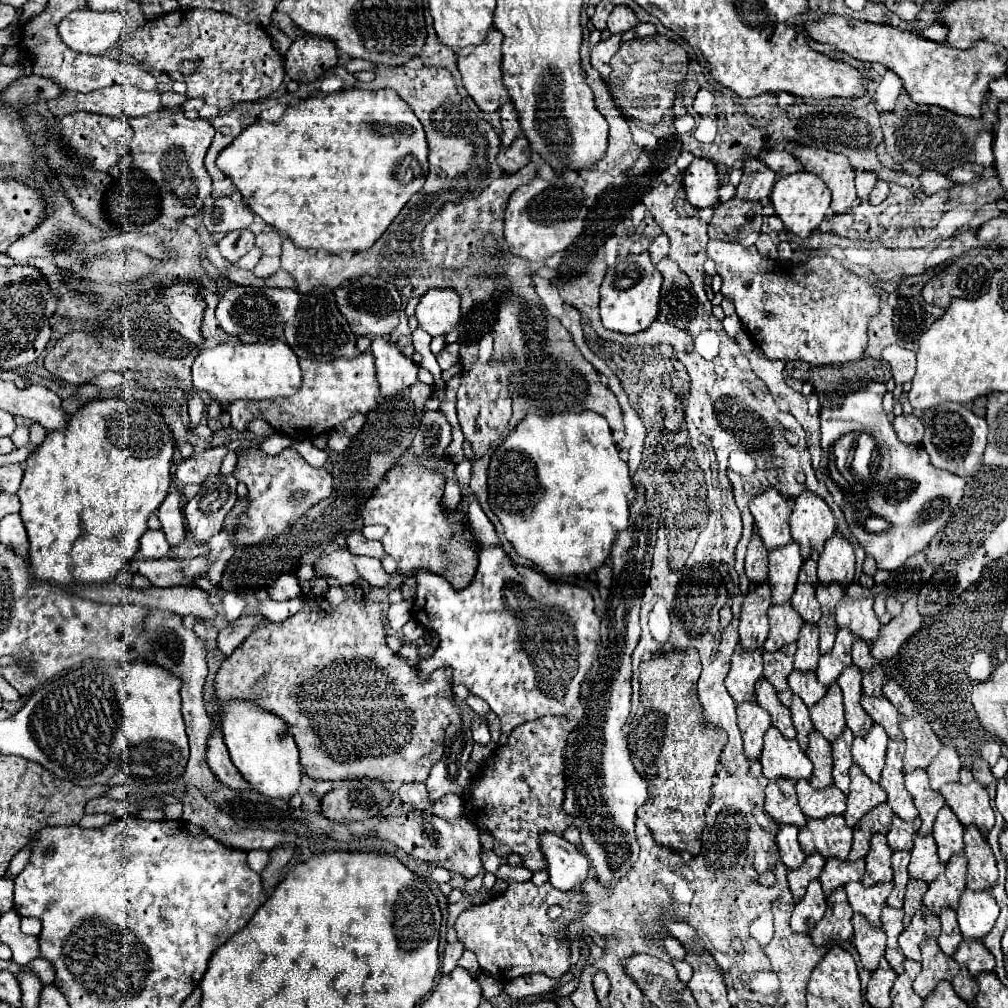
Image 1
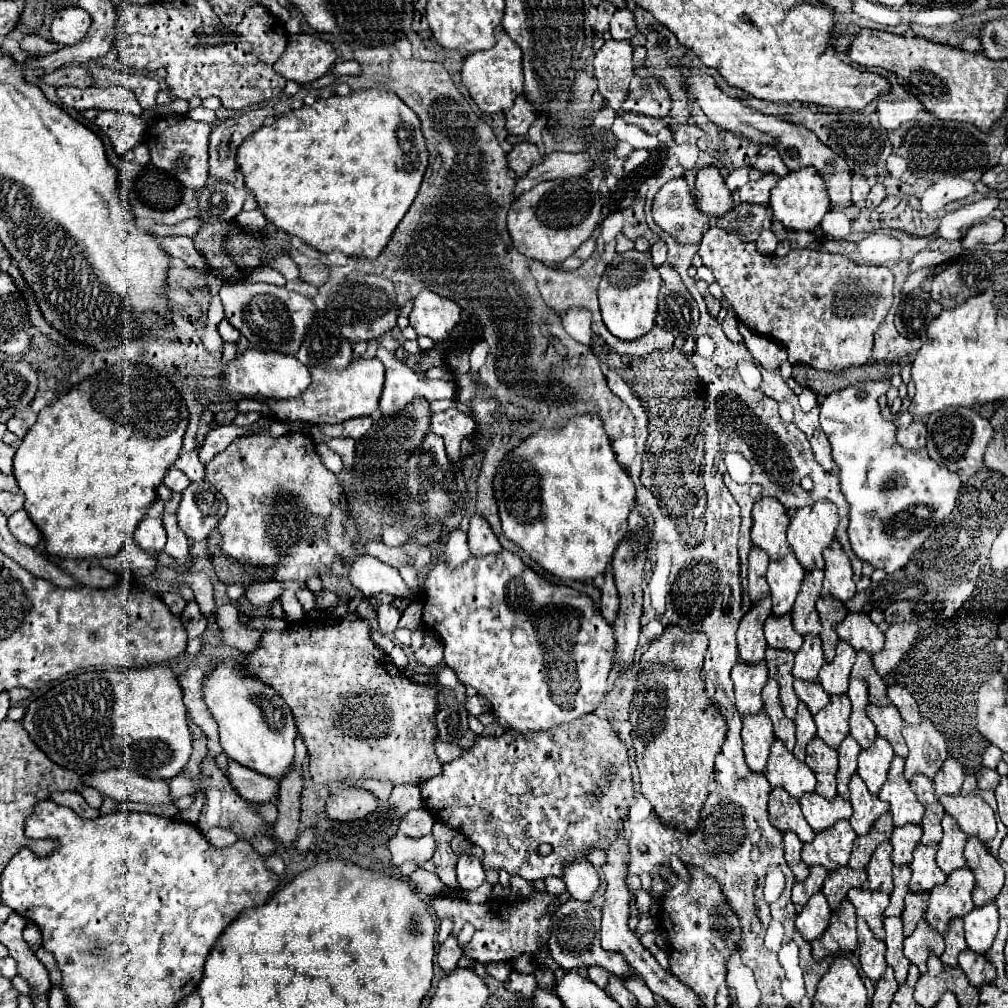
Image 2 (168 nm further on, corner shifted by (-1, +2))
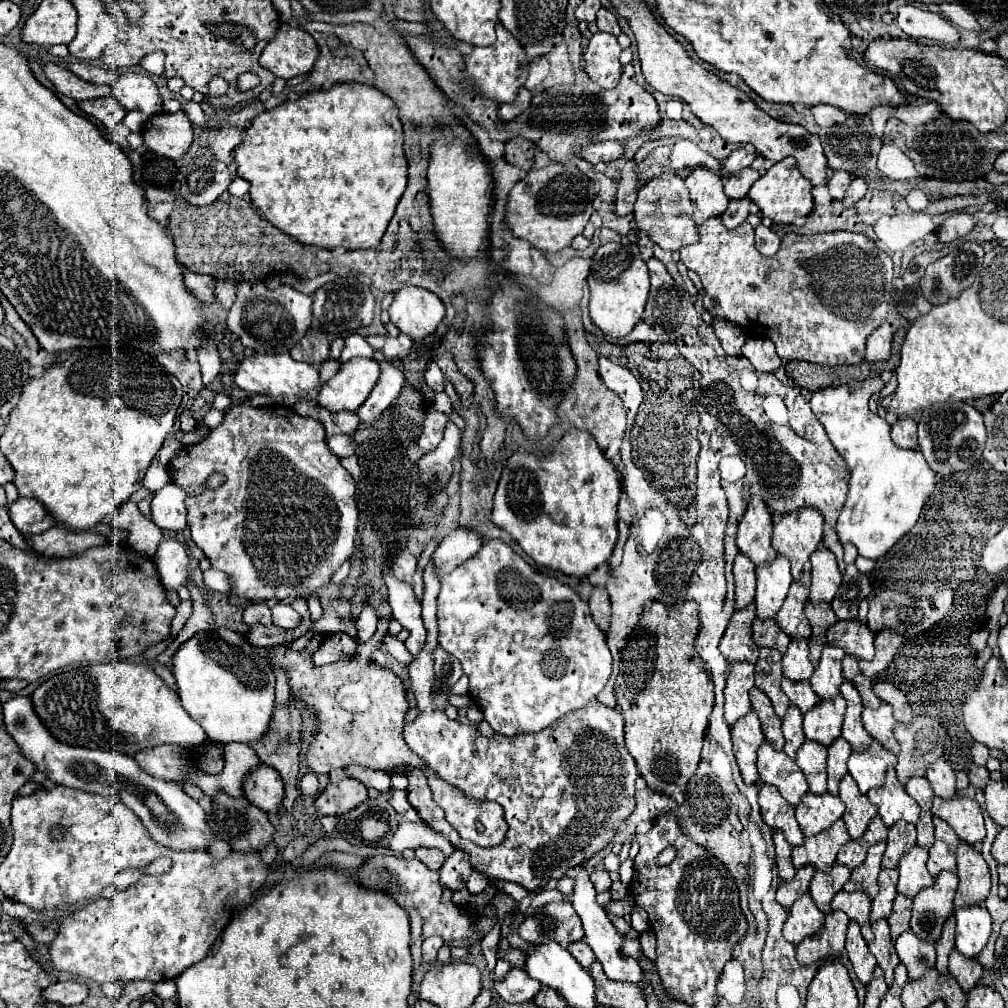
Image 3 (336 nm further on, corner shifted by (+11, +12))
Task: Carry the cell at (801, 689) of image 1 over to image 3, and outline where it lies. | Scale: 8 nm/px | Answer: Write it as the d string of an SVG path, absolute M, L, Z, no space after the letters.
M782 679L782 691L788 695L788 699L800 709L800 711L808 711L812 709L820 699L814 693L814 689L810 687L808 681L792 681L792 679Z

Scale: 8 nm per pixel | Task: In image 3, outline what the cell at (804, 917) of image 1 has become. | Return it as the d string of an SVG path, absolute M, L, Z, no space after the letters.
M800 895L790 907L788 919L784 923L784 937L798 945L804 937L814 935L824 923L824 913L814 905L810 895Z

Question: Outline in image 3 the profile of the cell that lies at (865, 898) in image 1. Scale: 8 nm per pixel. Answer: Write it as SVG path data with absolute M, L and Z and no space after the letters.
M838 891L832 899L832 909L844 911L852 921L856 921L862 929L864 939L870 943L874 939L872 929L870 929L870 897L864 891Z

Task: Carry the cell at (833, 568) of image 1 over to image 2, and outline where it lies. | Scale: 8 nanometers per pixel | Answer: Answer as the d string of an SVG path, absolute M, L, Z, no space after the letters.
M836 539L824 551L824 561L826 561L826 569L824 569L826 577L824 577L822 597L834 597L834 599L846 603L848 599L854 597L856 585L852 579L850 561Z

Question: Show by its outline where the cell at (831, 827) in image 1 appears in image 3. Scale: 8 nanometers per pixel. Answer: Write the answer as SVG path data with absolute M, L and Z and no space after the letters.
M838 819L830 829L820 831L818 835L806 837L802 845L792 849L792 863L794 867L812 865L820 871L830 871L830 867L836 861L838 849L850 839L844 821Z

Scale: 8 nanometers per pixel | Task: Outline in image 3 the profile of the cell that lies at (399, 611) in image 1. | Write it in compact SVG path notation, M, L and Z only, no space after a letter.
M364 605L358 621L356 621L356 629L358 629L358 643L368 641L374 631L376 631L376 623L378 623L378 615L370 605Z

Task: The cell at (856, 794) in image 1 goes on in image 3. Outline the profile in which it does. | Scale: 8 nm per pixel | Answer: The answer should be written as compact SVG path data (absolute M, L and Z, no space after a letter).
M848 773L840 781L840 799L846 805L846 811L842 815L846 829L852 839L858 839L866 831L870 819L876 815L876 807L866 795L858 791L854 779Z

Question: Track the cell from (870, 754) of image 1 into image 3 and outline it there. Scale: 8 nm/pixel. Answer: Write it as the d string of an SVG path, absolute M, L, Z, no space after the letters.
M872 741L866 751L852 753L848 759L848 773L854 777L860 793L866 795L868 789L880 787L884 781L884 773L888 767L894 767L896 755L886 751L882 743Z

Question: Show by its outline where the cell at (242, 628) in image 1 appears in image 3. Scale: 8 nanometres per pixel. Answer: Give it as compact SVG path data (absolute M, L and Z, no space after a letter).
M250 603L244 609L244 623L246 625L272 625L272 613L266 603Z

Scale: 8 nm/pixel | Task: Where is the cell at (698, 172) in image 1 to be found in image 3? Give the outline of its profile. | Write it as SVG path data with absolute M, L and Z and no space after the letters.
M696 167L686 177L686 187L694 205L692 219L702 223L704 219L716 217L728 207L728 195L724 193L724 181L706 167Z

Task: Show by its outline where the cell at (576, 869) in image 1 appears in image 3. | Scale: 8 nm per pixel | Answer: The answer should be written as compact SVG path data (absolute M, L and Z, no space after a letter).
M584 865L570 869L568 875L574 879L574 891L572 891L570 901L572 901L576 913L578 913L580 919L582 919L582 925L584 925L584 931L586 931L586 943L592 947L596 959L602 963L604 973L606 973L610 979L614 979L614 981L640 983L640 981L642 981L642 969L640 969L640 965L638 965L636 959L632 959L632 957L622 957L620 945L622 945L624 937L614 929L614 925L610 923L606 911L596 903L596 889L594 889L594 885L592 885L592 881L590 881L590 877L588 877Z

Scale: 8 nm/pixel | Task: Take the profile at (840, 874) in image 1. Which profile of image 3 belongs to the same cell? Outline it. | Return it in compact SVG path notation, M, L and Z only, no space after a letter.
M834 865L830 871L816 871L810 881L810 895L822 913L830 913L832 897L848 883L850 869L846 865Z

